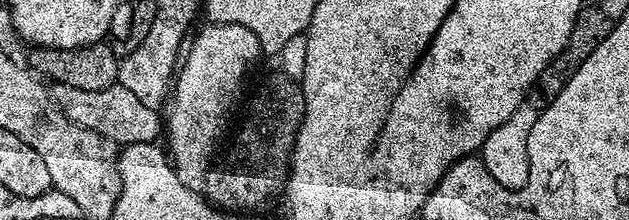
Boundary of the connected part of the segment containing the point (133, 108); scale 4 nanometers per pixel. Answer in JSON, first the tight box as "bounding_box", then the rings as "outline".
{"bounding_box":[51,83,163,147],"outline":[[[120,83],[107,87],[103,91],[83,91],[76,87],[54,84],[51,96],[58,109],[65,114],[65,118],[74,121],[79,127],[95,131],[101,137],[106,137],[118,146],[124,147],[135,143],[156,142],[157,136],[163,133],[163,117],[157,109],[147,107],[136,98],[127,87]]]}

